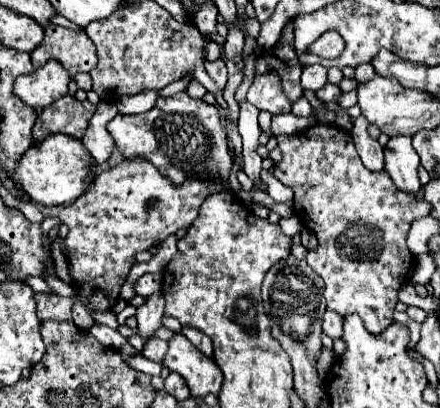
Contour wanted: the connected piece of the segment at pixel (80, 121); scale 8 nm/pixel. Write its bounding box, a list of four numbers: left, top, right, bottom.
[33,95,95,143]

